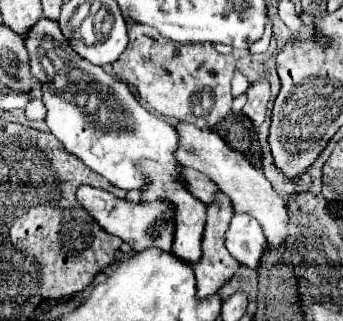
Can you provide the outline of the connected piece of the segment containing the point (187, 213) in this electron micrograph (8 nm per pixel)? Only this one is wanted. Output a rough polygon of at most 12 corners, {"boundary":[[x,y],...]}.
{"boundary":[[56,21],[28,33],[46,123],[140,203],[174,207],[170,253],[202,257],[206,205],[176,127],[74,53]]}

